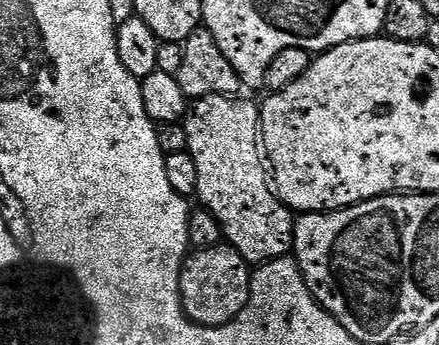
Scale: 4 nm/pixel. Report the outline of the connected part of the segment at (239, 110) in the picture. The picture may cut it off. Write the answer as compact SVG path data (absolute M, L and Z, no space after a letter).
M214 95L201 97L190 104L183 128L187 134L188 153L197 164L198 202L209 213L213 213L224 240L230 250L237 252L249 265L255 263L274 264L276 259L285 259L292 254L295 246L296 216L290 207L273 190L269 178L269 167L265 162L265 152L261 146L261 111L244 97Z

